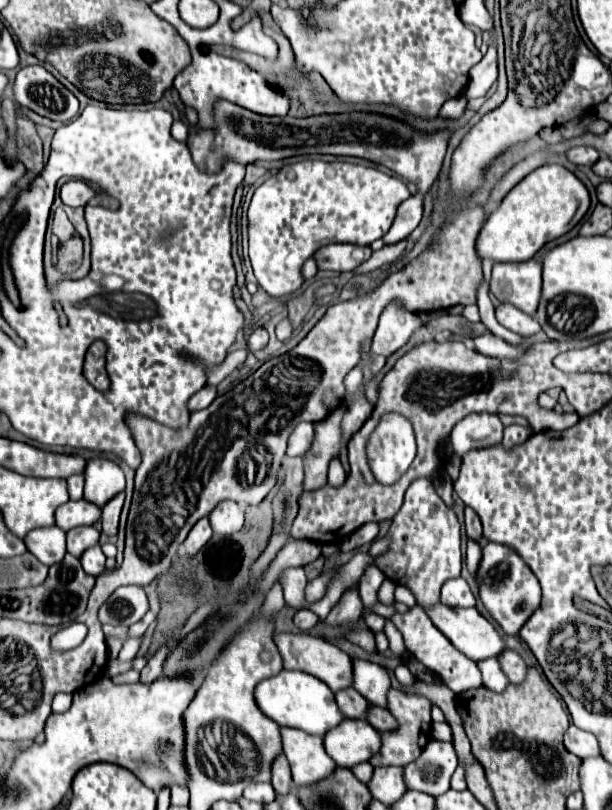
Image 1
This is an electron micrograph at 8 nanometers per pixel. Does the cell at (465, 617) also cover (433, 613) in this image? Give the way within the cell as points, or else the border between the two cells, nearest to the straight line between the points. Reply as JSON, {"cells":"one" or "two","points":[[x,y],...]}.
{"cells":"one","points":[[460,620],[452,618]]}

